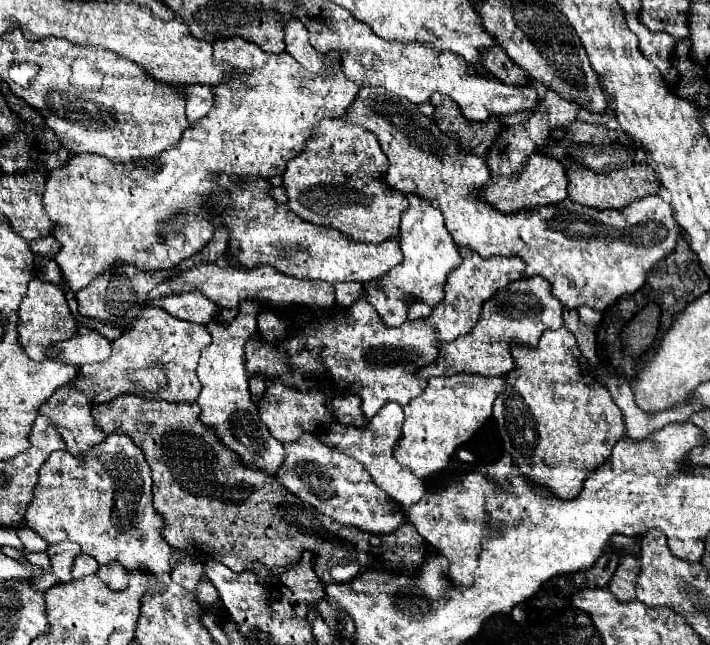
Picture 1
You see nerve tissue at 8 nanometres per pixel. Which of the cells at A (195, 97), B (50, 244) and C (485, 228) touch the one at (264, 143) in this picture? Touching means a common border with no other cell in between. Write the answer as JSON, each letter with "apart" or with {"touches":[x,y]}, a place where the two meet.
{"A":{"touches":[210,109]},"B":{"touches":[58,242]},"C":{"touches":[350,103]}}

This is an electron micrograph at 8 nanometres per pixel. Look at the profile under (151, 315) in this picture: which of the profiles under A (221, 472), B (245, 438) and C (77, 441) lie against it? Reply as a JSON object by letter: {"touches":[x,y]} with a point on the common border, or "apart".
{"A":{"touches":[173,401]},"B":{"touches":[198,361]},"C":{"touches":[82,392]}}

